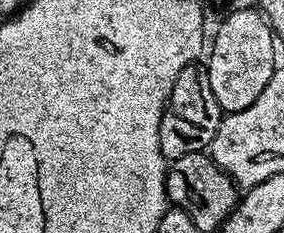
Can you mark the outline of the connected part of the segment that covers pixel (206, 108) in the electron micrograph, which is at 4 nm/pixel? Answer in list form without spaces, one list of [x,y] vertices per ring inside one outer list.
[[[201,61],[189,62],[180,68],[176,84],[166,101],[166,110],[160,120],[160,152],[167,160],[188,156],[192,152],[203,152],[216,136],[224,117],[224,106],[212,92],[206,66]]]

